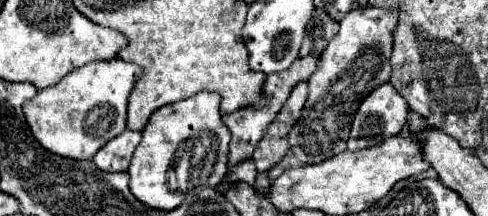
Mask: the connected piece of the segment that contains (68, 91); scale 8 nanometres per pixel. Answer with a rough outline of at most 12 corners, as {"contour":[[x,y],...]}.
{"contour":[[91,61],[23,103],[33,137],[93,159],[125,131],[141,73]]}

